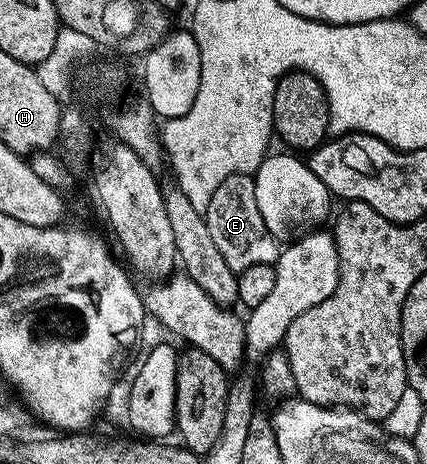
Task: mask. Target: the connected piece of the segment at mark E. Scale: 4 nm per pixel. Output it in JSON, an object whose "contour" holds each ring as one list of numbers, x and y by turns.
{"contour":[[253,175,227,177,227,181,215,189,215,197,211,197,211,205,207,205,203,214,207,229,211,229,211,241,215,241,215,249,219,249,231,270,239,272,250,265,276,264,279,243,267,225,263,225,263,213,259,213,259,204,255,201]]}

